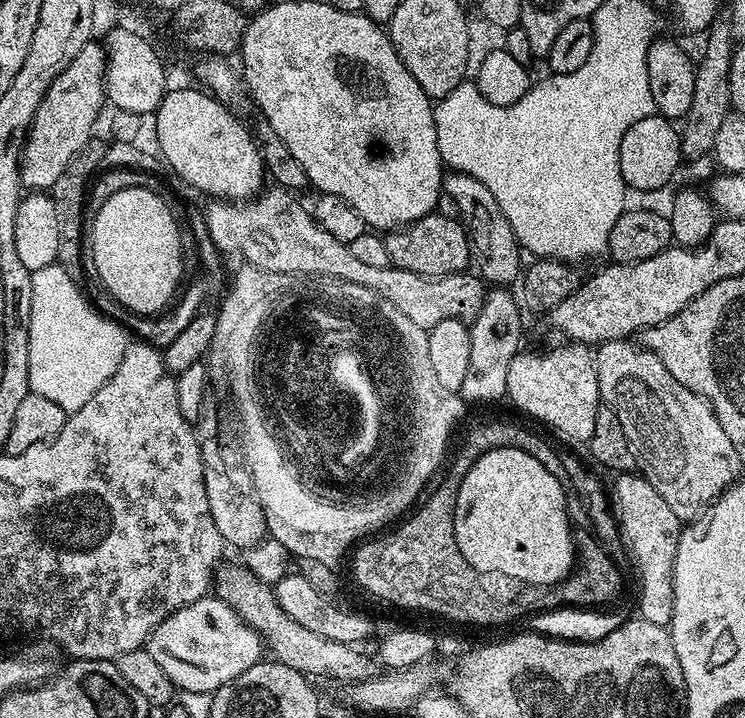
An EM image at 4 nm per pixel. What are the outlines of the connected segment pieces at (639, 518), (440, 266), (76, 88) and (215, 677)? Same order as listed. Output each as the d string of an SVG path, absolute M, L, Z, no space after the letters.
M620 474L615 477L616 485L610 488L610 503L614 509L616 523L620 525L620 540L622 544L628 547L628 552L632 555L632 560L636 563L636 572L640 575L640 612L638 612L639 619L646 622L654 622L654 626L662 626L668 628L672 623L672 615L674 614L674 562L678 554L678 538L682 531L682 521L676 517L674 510L670 510L670 506L666 506L665 500L662 499L662 494L658 494L658 490L654 490L654 486L650 486L650 482L644 479L639 474Z
M438 215L423 216L412 224L391 229L383 237L388 255L387 263L394 268L410 270L419 276L449 276L465 271L470 264L468 234L460 220Z
M93 42L82 46L78 58L74 58L74 62L70 62L70 66L66 66L66 70L62 70L62 74L58 74L58 78L54 78L50 90L42 98L42 102L34 114L32 126L28 129L28 138L24 141L24 151L20 158L20 183L25 189L50 190L54 186L54 182L58 182L62 170L66 170L70 158L74 158L74 154L78 154L87 146L88 141L93 139L92 127L95 126L100 111L106 108L104 79L107 69L108 58L105 45Z
M215 594L174 610L151 632L146 647L180 692L216 692L250 666L259 664L266 652L260 635Z

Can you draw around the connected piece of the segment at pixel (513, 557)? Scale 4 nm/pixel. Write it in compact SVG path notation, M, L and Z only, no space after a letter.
M495 446L477 458L458 486L454 538L472 568L547 586L565 580L576 562L574 524L568 519L565 489L536 458L513 446Z

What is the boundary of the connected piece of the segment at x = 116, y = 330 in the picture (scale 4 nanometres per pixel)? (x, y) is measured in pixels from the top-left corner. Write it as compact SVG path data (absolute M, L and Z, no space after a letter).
M60 264L42 266L30 278L32 305L28 319L28 386L34 394L50 398L66 413L77 412L118 370L122 354L130 343L129 333L120 324L103 316L80 293L81 285Z

